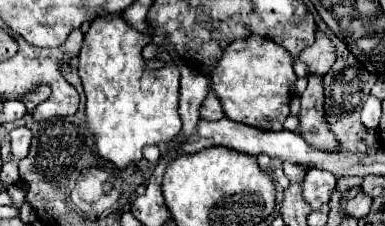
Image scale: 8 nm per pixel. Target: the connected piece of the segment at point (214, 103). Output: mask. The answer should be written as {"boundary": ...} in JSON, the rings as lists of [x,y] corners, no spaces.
{"boundary":[[[208,93],[204,105],[202,105],[202,117],[204,117],[204,107],[206,107],[206,119],[208,121],[216,121],[216,119],[222,119],[224,117],[224,109],[220,105],[220,99],[216,97],[216,93]]]}

